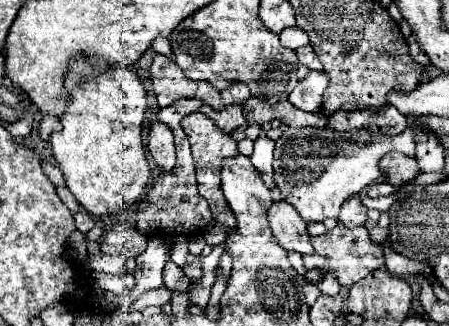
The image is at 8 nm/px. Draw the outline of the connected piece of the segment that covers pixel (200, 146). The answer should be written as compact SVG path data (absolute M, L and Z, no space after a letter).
M193 113L193 115L187 115L183 121L183 131L187 133L189 137L189 143L191 143L191 153L193 153L193 159L195 159L195 169L197 169L197 185L199 185L199 193L201 197L207 199L215 219L225 225L225 227L235 227L235 219L233 219L233 213L229 211L229 205L225 203L225 197L223 197L223 191L221 191L221 185L219 185L219 169L221 169L221 161L223 157L227 155L237 155L237 143L233 141L233 137L229 133L223 133L219 131L217 127L213 127L213 119L209 119L207 115L201 115L201 113Z

